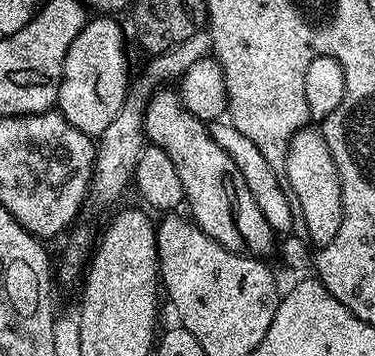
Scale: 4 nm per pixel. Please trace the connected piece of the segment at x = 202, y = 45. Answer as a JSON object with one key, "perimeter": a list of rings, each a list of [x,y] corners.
{"perimeter":[[[199,30],[187,42],[179,42],[179,46],[171,46],[165,52],[158,52],[152,57],[153,60],[145,68],[141,76],[141,84],[134,83],[125,96],[123,106],[119,114],[115,114],[111,126],[107,126],[105,133],[96,141],[95,159],[93,161],[93,178],[91,181],[91,196],[99,203],[105,204],[117,199],[125,190],[133,184],[133,175],[139,162],[139,154],[147,146],[145,138],[145,106],[149,102],[151,89],[157,85],[156,82],[173,80],[180,81],[185,71],[191,65],[210,55],[211,45],[209,33]]]}

